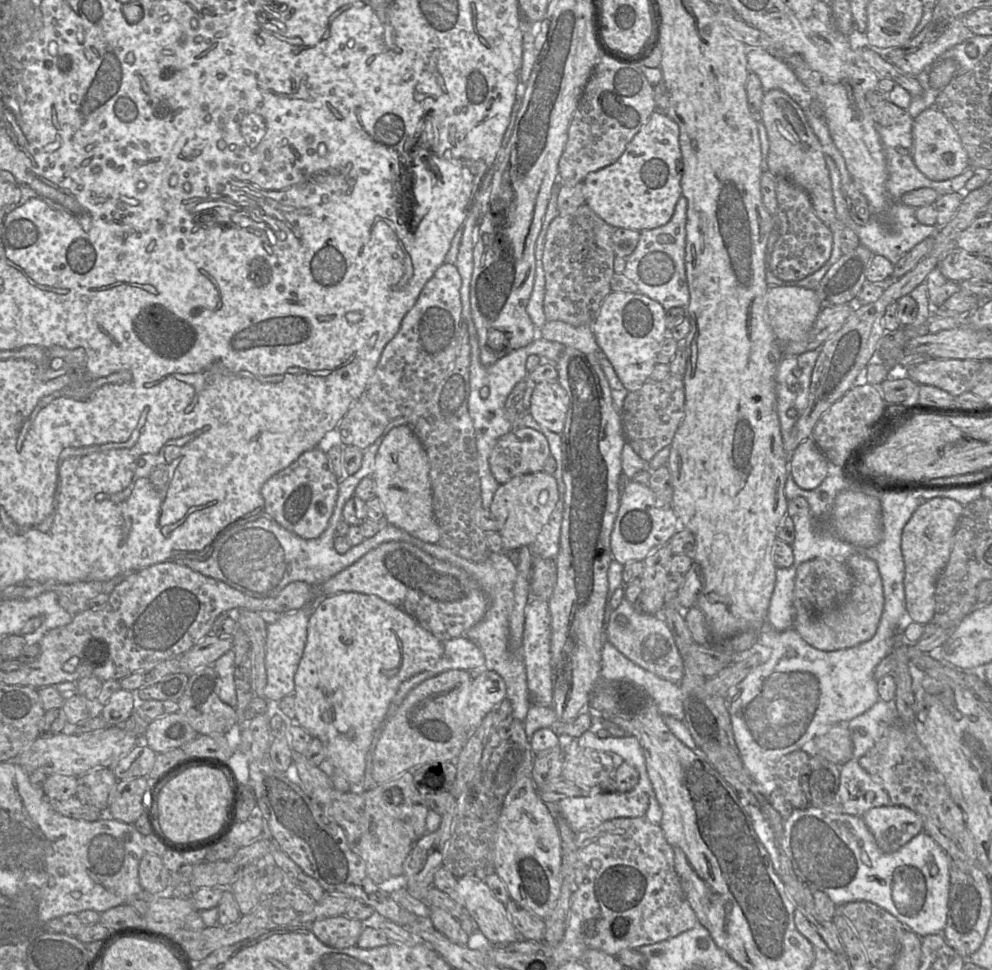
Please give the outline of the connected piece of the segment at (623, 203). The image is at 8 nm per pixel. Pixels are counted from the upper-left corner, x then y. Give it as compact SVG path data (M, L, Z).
M655 110L615 163L585 177L585 203L613 228L655 229L672 218L682 195L682 176L679 127L665 111Z

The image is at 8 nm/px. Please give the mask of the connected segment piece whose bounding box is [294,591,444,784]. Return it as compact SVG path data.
M340 592L322 598L312 609L307 626L307 638L301 660L294 675L294 722L304 728L312 737L318 738L326 752L328 765L335 770L341 770L351 784L360 784L365 774L365 757L373 740L373 734L380 727L386 717L388 707L397 693L402 682L416 674L430 670L442 657L444 652L443 642L431 632L424 629L409 614L396 606L384 601L380 597L359 592Z

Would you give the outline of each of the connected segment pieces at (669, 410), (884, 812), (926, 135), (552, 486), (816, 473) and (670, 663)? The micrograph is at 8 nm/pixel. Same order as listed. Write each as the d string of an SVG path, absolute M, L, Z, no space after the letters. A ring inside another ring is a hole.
M670 373L662 381L647 380L640 389L629 392L624 400L621 420L626 442L646 462L649 462L662 448L669 446L683 419L685 405L685 393L683 377Z
M881 806L868 810L862 819L884 853L893 853L923 832L923 819L903 806Z
M930 107L914 118L912 136L914 164L930 180L951 179L970 167L967 152L959 135L947 117L937 107Z
M544 470L519 475L505 484L500 484L489 510L497 519L498 533L509 550L518 551L521 547L534 543L537 535L549 520L558 499L557 481L554 475L544 472Z
M810 437L802 441L791 456L791 474L804 490L817 488L827 477L829 461Z
M623 597L617 609L612 610L610 614L605 630L605 638L626 658L638 666L660 678L678 685L680 684L684 675L683 660L673 635L662 617L638 613L634 606ZM619 615L627 617L628 622L626 625L621 626L618 624L617 617Z

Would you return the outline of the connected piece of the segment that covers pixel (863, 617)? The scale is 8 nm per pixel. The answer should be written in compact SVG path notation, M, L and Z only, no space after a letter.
M853 554L846 560L846 564L853 576L854 587L848 598L832 609L817 612L796 613L793 622L793 628L810 646L821 651L835 651L840 649L848 649L857 646L863 642L870 640L876 633L883 607L884 594L883 585L877 563L865 556Z

